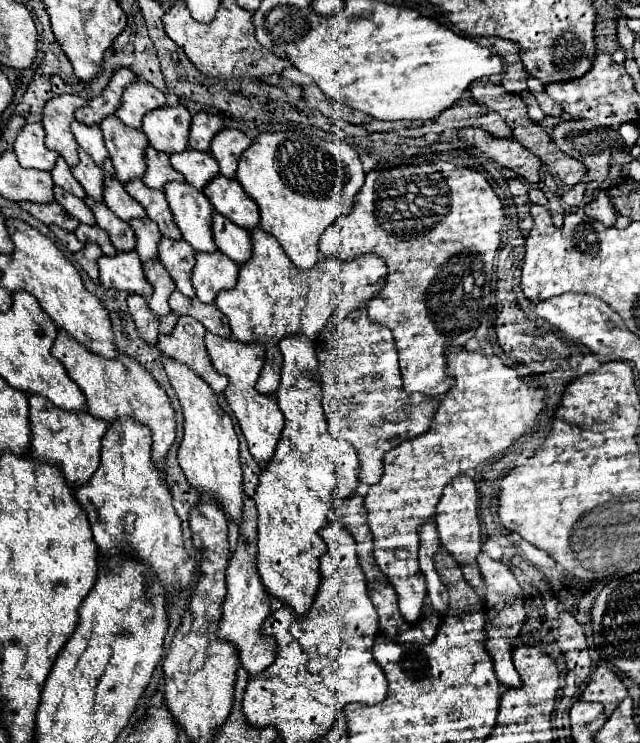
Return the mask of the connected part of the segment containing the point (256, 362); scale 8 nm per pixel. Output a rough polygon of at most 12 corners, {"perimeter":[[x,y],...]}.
{"perimeter":[[204,334],[224,396],[260,464],[284,428],[270,394],[256,390],[264,346]]}

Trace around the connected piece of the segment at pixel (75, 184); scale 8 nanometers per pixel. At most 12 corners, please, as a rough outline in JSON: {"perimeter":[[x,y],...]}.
{"perimeter":[[58,156],[52,168],[56,186],[84,198],[86,192],[72,176],[70,166]]}

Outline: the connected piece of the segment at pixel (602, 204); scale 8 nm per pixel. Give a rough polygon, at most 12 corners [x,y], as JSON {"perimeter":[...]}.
{"perimeter":[[600,192],[584,206],[590,218],[604,226],[616,224],[610,196]]}

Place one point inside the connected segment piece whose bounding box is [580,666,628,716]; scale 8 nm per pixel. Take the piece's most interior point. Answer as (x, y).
(605, 687)

